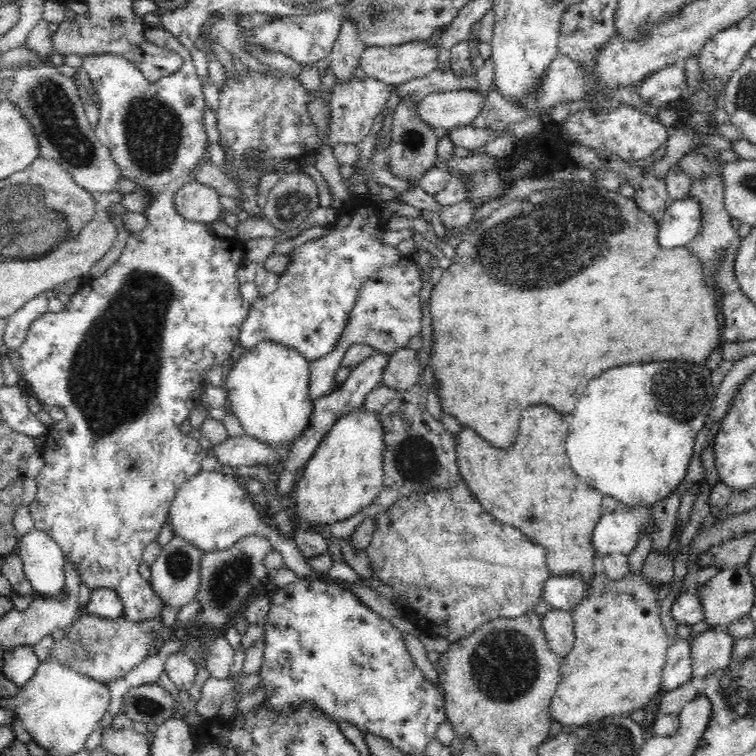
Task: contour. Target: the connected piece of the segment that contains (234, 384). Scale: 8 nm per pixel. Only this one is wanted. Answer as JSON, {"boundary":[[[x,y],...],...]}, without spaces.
{"boundary":[[[264,340],[258,346],[254,346],[252,350],[244,350],[242,356],[234,362],[230,362],[227,366],[225,374],[226,398],[230,400],[230,410],[238,417],[241,422],[244,434],[265,442],[268,446],[292,446],[298,436],[304,434],[304,430],[310,426],[310,416],[312,416],[313,400],[310,397],[310,364],[311,361],[306,360],[295,348],[284,346],[279,342]]]}

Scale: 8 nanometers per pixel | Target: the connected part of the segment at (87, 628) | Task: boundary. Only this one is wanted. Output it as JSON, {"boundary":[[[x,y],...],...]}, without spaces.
{"boundary":[[[90,614],[82,615],[64,630],[65,635],[60,637],[60,641],[53,643],[51,656],[54,661],[78,671],[80,675],[107,685],[128,674],[152,654],[156,638],[159,635],[165,636],[168,630],[161,617],[146,622],[132,622],[123,614],[114,620]]]}

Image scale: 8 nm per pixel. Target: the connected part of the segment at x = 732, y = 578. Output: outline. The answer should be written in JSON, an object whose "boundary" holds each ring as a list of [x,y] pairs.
{"boundary":[[[747,564],[721,569],[716,576],[703,584],[698,593],[703,608],[703,620],[710,626],[721,629],[730,626],[734,620],[750,614],[755,601],[755,587]]]}

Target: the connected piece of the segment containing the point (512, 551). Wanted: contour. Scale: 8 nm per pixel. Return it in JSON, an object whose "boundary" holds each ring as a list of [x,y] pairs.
{"boundary":[[[462,478],[449,489],[430,489],[401,498],[374,518],[377,525],[368,556],[372,574],[388,584],[393,594],[404,598],[408,618],[422,632],[434,633],[451,643],[470,636],[479,626],[495,618],[518,618],[543,600],[543,586],[551,576],[546,551],[520,530],[494,518],[470,492]]]}

